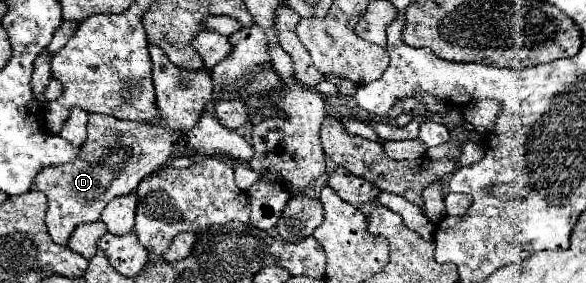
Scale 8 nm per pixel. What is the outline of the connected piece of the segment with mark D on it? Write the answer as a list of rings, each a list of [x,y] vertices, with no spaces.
[[[150,44],[148,50],[152,58],[156,104],[162,112],[162,122],[152,126],[142,122],[116,120],[106,114],[90,114],[88,136],[80,146],[80,154],[68,164],[44,166],[30,186],[30,190],[40,190],[46,194],[46,228],[50,238],[60,246],[66,246],[78,224],[100,220],[104,206],[112,198],[134,192],[142,178],[162,168],[182,138],[182,132],[198,120],[204,106],[212,100],[212,80],[206,70],[186,72],[174,68],[162,48]]]

